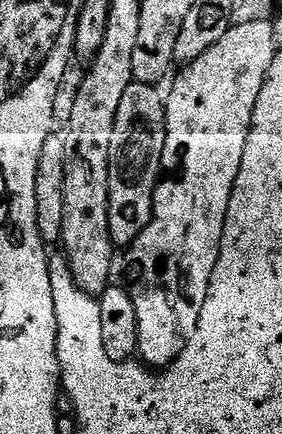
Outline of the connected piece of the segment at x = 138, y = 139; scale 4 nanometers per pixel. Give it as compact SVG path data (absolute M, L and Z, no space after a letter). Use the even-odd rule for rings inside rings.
M131 83L123 93L123 100L115 114L114 133L109 147L109 233L118 249L128 249L147 230L153 220L152 198L157 182L163 173L161 170L161 151L165 149L165 100L151 84Z

